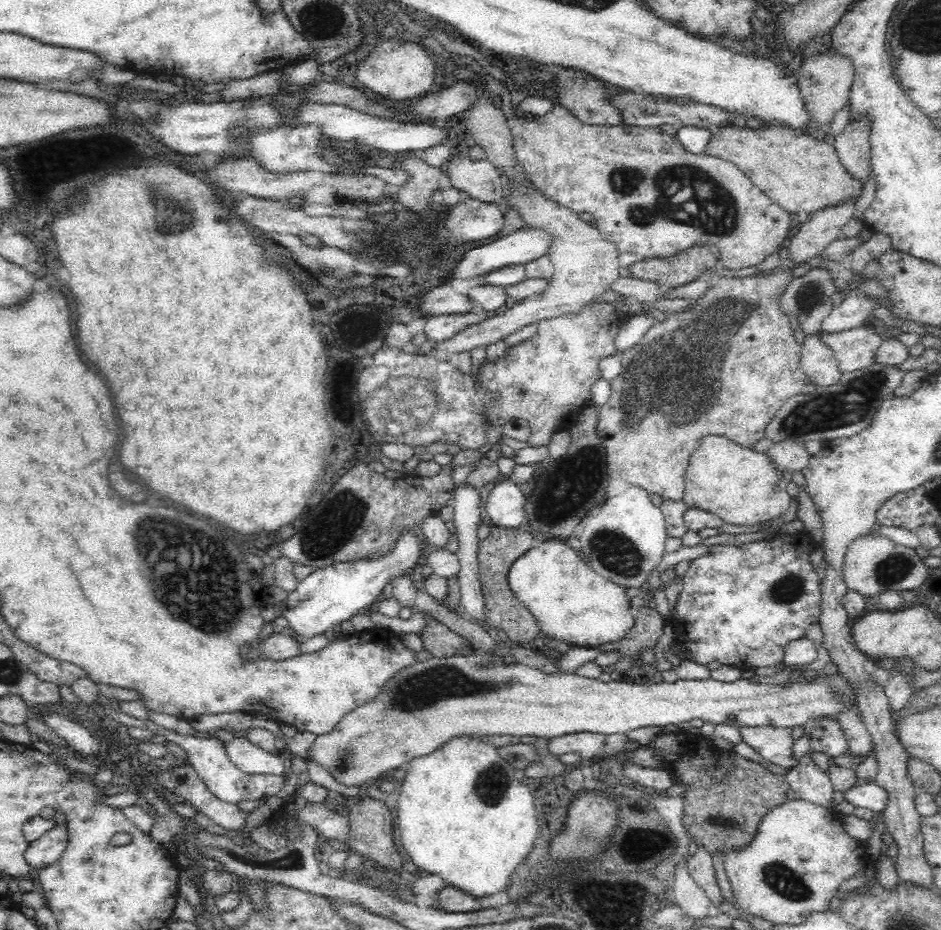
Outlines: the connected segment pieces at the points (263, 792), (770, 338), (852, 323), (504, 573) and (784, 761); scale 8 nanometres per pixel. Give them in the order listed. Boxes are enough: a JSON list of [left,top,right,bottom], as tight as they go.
[[97,701,286,803],[595,201,856,501],[817,290,880,336],[477,526,541,643],[739,726,798,769]]

